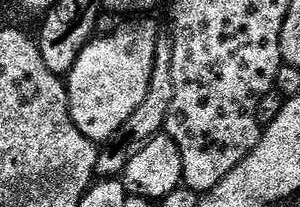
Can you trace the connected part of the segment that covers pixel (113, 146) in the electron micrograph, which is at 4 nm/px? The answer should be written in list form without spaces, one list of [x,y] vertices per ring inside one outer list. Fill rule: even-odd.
[[[163,33],[157,41],[157,57],[153,61],[153,77],[149,77],[149,90],[145,92],[145,101],[141,101],[140,107],[129,116],[129,121],[125,121],[125,125],[121,125],[121,129],[117,129],[115,136],[99,147],[95,166],[95,173],[99,179],[122,176],[125,165],[133,161],[140,146],[166,128],[169,105],[173,105],[173,41],[170,34]]]

